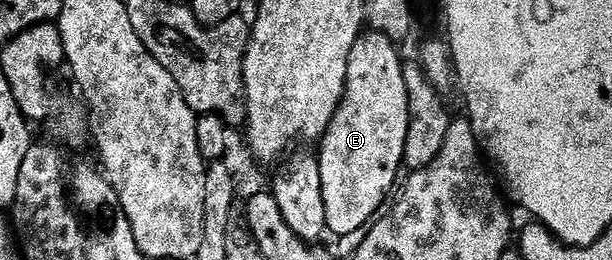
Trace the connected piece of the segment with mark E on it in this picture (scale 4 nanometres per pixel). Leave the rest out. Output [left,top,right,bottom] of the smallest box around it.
[316,30,408,236]

